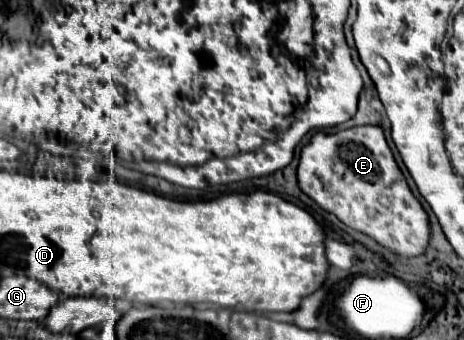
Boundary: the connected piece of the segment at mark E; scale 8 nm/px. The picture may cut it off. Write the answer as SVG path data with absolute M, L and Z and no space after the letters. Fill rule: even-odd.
M356 126L348 130L340 130L334 134L318 132L312 136L310 144L306 144L300 152L298 164L298 184L300 190L310 196L322 210L334 214L340 222L370 236L380 246L392 250L400 256L422 256L430 242L430 218L422 204L412 194L404 174L400 172L392 150L384 138L384 130L380 126Z

